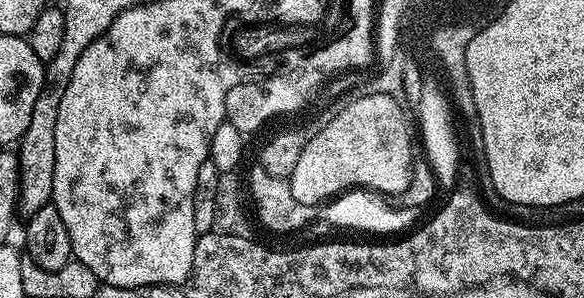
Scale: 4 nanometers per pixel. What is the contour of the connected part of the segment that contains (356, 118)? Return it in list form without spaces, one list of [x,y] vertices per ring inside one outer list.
[[[367,91],[345,102],[343,110],[322,131],[316,133],[300,151],[300,160],[288,179],[292,196],[299,203],[317,206],[323,199],[333,199],[340,191],[355,187],[371,191],[399,191],[408,187],[411,176],[410,125],[402,118],[402,105],[388,94],[370,94]]]

